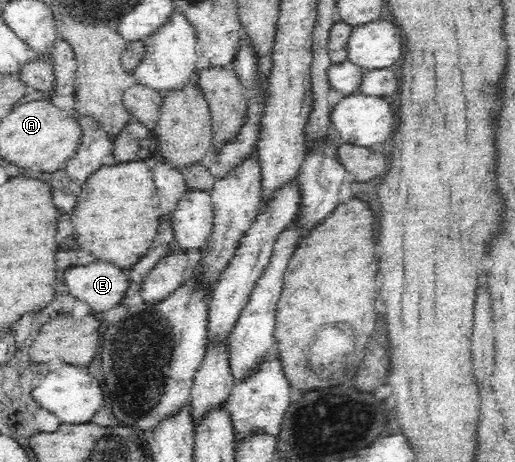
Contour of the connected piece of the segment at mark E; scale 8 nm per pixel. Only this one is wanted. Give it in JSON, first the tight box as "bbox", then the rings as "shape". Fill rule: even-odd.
{"bbox":[64,260,130,315],"shape":[[[97,260],[87,266],[75,265],[69,267],[64,274],[64,283],[69,287],[69,293],[71,293],[75,299],[82,300],[89,304],[93,313],[104,313],[108,315],[111,310],[122,304],[122,300],[130,285],[130,277],[123,273],[122,268],[105,261]]]}

